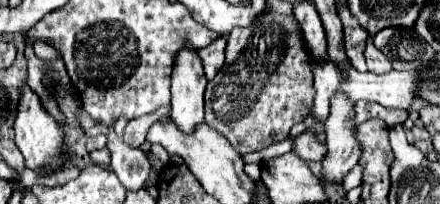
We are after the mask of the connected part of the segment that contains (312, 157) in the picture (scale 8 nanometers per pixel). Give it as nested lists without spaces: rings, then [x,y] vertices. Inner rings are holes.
[[[310,128],[294,138],[294,152],[306,162],[322,162],[326,156],[326,144],[318,144],[318,136]]]

